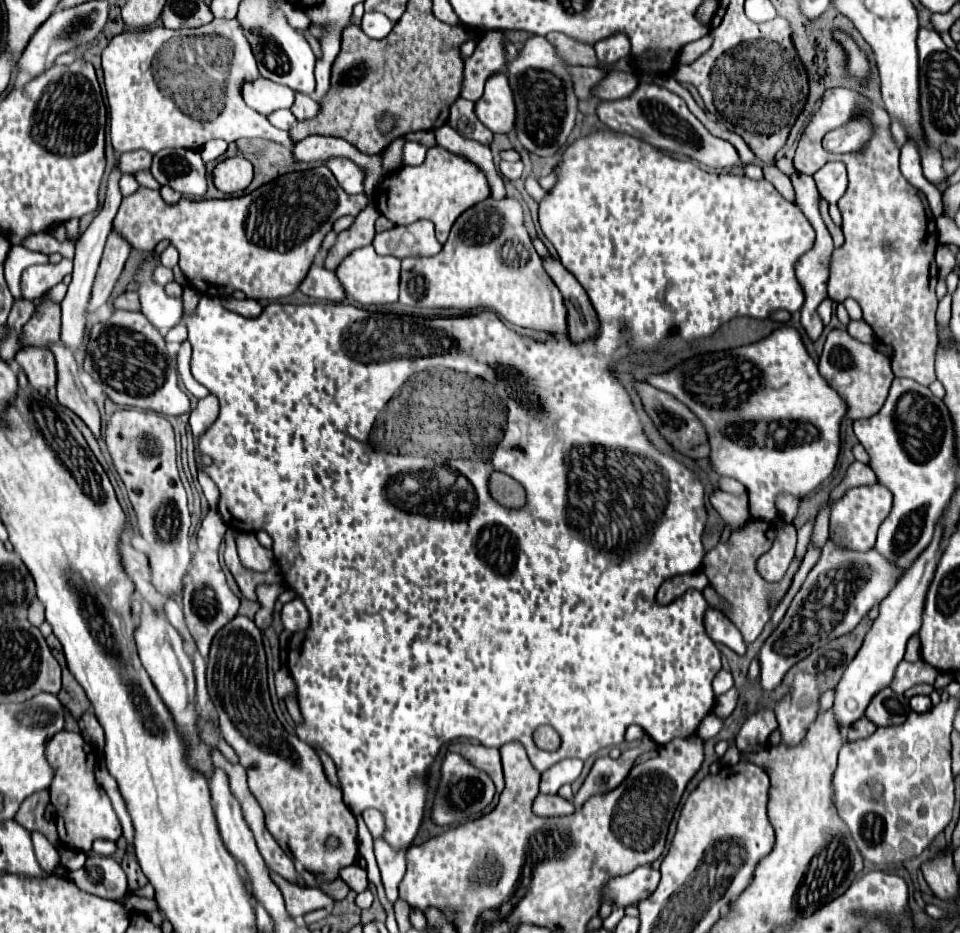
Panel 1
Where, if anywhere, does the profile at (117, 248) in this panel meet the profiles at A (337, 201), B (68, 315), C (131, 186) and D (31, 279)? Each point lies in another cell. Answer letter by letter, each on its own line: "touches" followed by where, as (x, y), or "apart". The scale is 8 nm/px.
A: touches (123, 238)
B: touches (97, 269)
C: apart
D: apart

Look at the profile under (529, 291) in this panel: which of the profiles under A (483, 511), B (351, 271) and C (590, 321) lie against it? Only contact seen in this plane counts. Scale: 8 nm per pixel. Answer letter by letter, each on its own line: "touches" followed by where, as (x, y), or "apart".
A: touches (495, 313)
B: touches (399, 282)
C: touches (554, 283)

